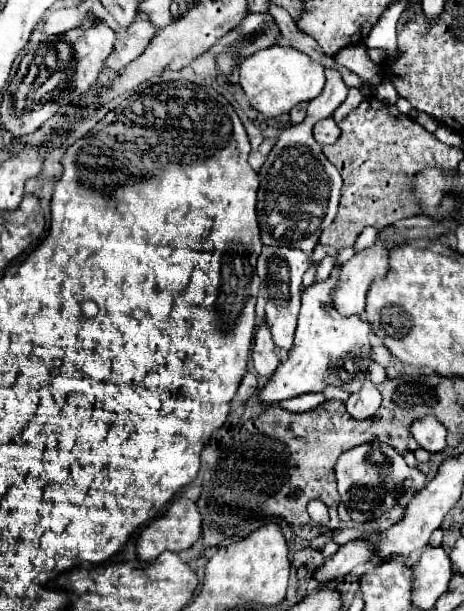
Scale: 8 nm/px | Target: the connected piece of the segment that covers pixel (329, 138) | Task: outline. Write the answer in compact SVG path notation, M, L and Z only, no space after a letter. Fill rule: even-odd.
M327 117L327 119L319 121L319 123L315 123L313 137L315 137L315 141L319 145L333 145L337 141L337 137L339 137L339 127L333 121L333 117Z

